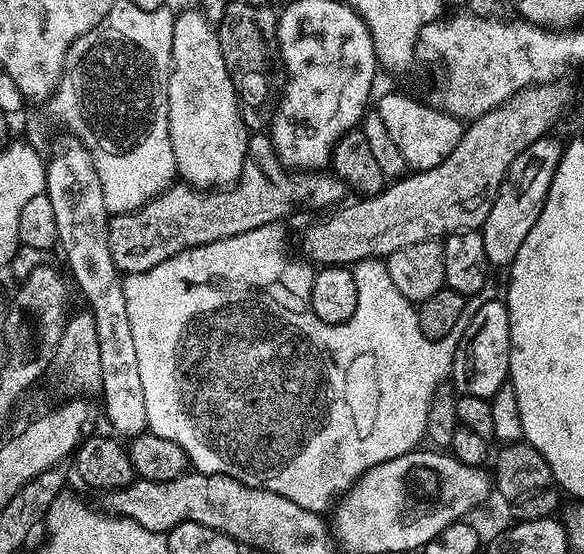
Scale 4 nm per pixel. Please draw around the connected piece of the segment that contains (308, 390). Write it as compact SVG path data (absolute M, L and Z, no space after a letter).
M280 223L264 224L255 230L247 230L243 234L235 234L226 240L216 240L210 244L204 244L198 248L186 248L177 256L172 256L167 262L163 262L159 266L155 266L146 272L134 272L124 277L125 301L127 302L127 318L131 322L131 338L135 338L135 354L139 362L139 374L143 382L143 394L145 395L145 419L151 422L151 432L159 436L172 437L179 444L188 456L188 463L197 470L216 470L223 476L230 476L239 482L246 484L251 488L262 488L269 490L275 494L283 494L283 498L291 498L291 502L295 502L295 506L303 506L312 512L322 514L328 513L334 507L335 501L349 492L357 480L360 479L365 472L369 472L375 466L379 466L383 462L387 462L391 458L399 458L403 454L414 451L418 447L417 443L425 440L425 427L427 426L427 410L431 406L431 398L435 394L435 390L439 385L446 383L450 379L453 371L453 359L455 358L455 350L459 346L459 342L463 338L463 330L465 329L465 320L455 322L455 326L451 329L451 334L447 334L438 340L427 338L423 334L423 330L419 330L419 318L417 317L417 308L402 296L397 296L397 292L393 292L393 285L389 284L391 274L389 272L381 272L381 268L373 268L373 276L365 276L365 300L358 300L355 306L355 314L349 319L349 328L321 328L321 319L313 313L312 306L309 305L309 287L313 284L315 275L314 269L310 267L304 259L291 260L289 257L281 253L281 247L284 246L285 240L281 237Z

